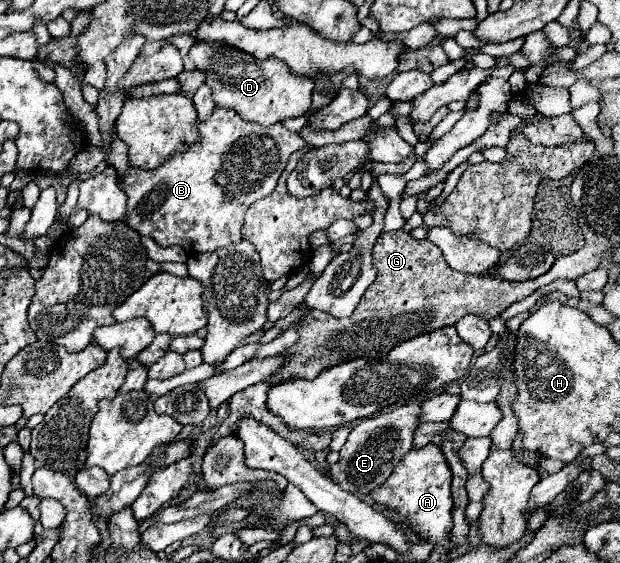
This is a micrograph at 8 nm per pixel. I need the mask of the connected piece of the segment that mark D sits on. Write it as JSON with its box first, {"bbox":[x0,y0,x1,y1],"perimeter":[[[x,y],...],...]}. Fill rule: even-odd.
{"bbox":[188,43,314,127],"perimeter":[[[196,43],[188,55],[198,69],[206,71],[206,85],[212,89],[216,105],[234,109],[246,121],[270,127],[274,123],[282,123],[310,111],[314,79],[296,79],[296,75],[292,75],[288,71],[288,65],[280,63],[280,59],[260,61],[244,51],[220,45],[212,47],[208,43]]]}

